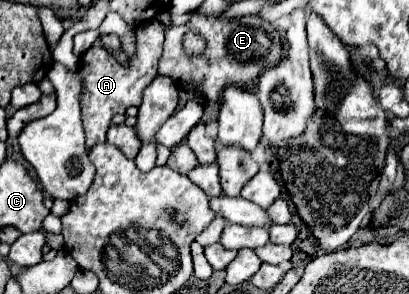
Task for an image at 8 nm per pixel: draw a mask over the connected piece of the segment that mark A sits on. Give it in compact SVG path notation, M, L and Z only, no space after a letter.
M150 20L140 26L140 36L136 44L136 54L130 58L128 66L122 66L110 50L104 46L92 46L80 58L80 72L86 82L86 94L82 102L82 124L86 132L86 148L106 142L106 132L114 114L124 114L124 108L140 106L144 88L158 74L158 60L162 56L164 26L158 20Z

